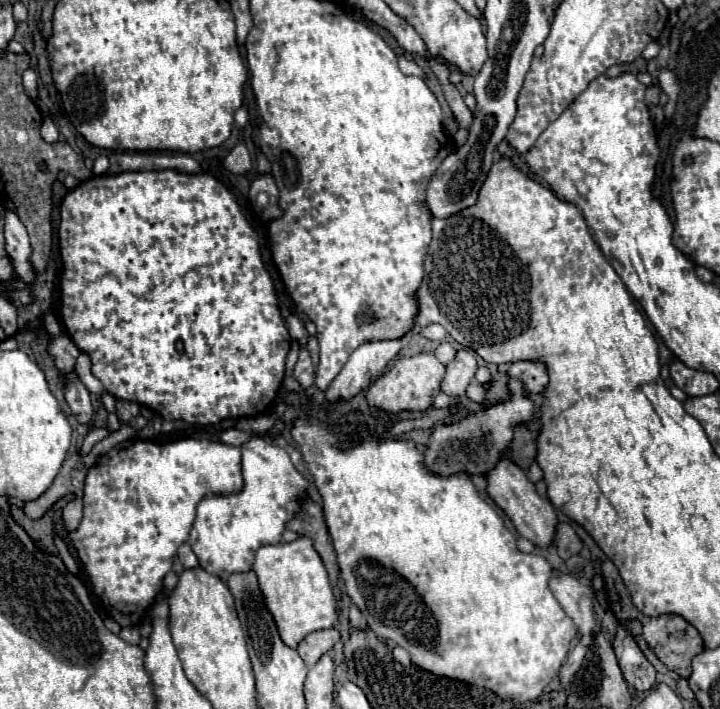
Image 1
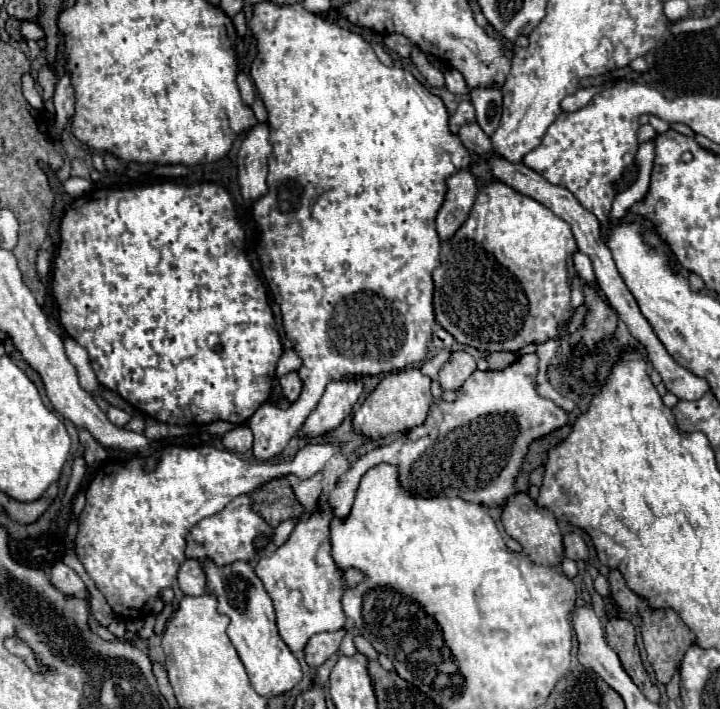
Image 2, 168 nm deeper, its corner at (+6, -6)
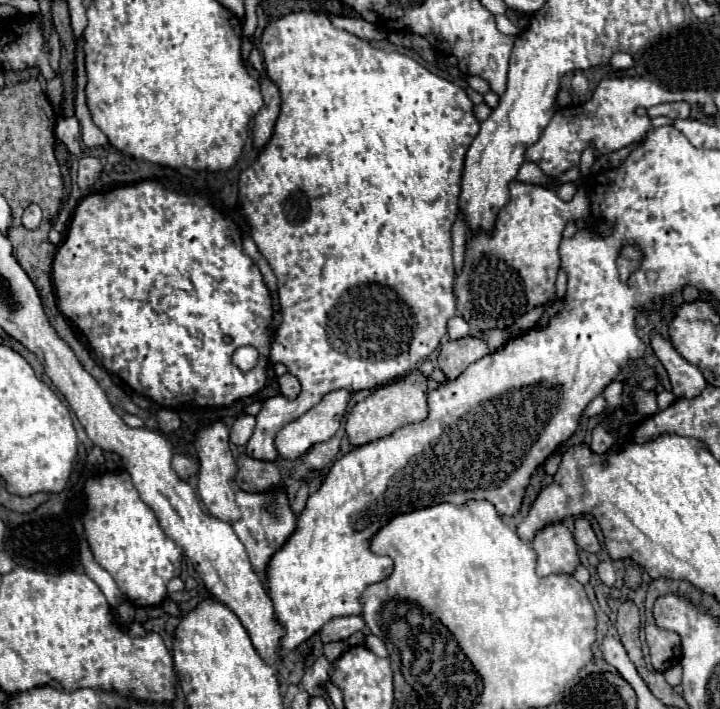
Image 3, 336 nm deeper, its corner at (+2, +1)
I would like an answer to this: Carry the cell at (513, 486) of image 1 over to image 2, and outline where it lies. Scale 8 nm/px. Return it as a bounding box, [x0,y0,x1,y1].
[502,493,564,567]

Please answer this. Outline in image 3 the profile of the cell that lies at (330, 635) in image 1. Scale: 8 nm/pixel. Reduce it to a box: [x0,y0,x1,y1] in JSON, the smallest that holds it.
[320,616,366,644]

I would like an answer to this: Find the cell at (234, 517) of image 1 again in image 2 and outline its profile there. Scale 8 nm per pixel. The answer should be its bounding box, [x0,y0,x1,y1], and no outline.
[186,495,272,565]

